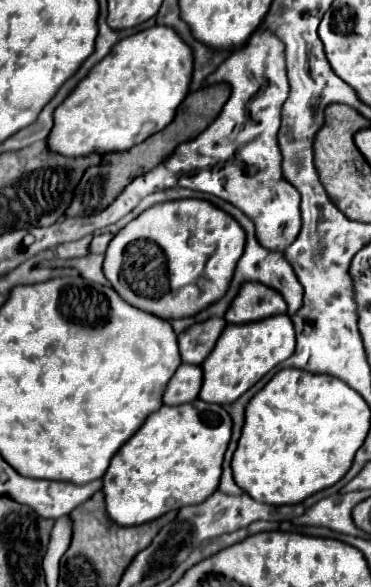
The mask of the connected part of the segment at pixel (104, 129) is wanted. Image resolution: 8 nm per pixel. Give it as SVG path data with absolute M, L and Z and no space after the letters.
M154 26L142 30L134 36L120 40L110 54L98 62L84 80L68 94L68 98L56 108L52 134L48 134L48 150L56 150L56 154L68 154L68 158L78 158L84 154L112 154L124 152L132 146L144 142L148 136L166 128L178 104L184 100L188 92L192 76L192 50L180 40L180 36L168 26Z

